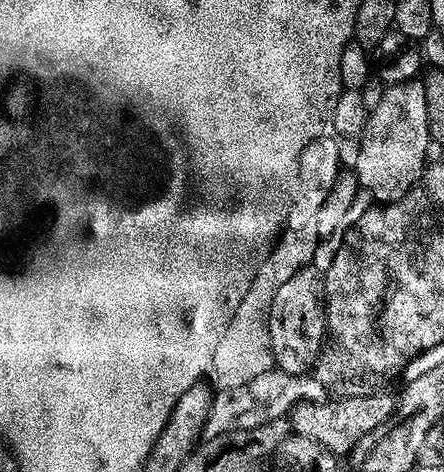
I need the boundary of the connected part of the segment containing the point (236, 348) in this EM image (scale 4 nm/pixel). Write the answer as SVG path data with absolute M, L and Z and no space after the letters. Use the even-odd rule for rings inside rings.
M341 170L338 178L334 178L334 186L330 186L330 194L326 194L326 202L322 202L315 221L311 225L312 236L300 236L304 234L281 235L276 243L273 244L271 250L268 251L268 256L260 264L260 269L254 278L254 282L250 282L250 290L246 290L246 298L242 298L242 303L238 306L238 310L234 310L234 318L230 318L230 326L226 326L226 334L222 334L222 342L218 342L218 350L212 355L211 371L213 373L216 372L216 380L220 383L219 387L221 389L246 386L246 382L254 382L254 378L258 378L258 374L266 374L273 371L274 361L272 358L270 322L268 319L270 318L270 308L274 302L274 294L278 294L280 287L289 278L294 278L294 274L298 274L298 270L302 270L312 264L316 248L320 245L321 240L331 237L333 235L331 232L340 223L343 225L353 215L352 207L355 206L356 199L359 196L362 196L362 189L355 171Z

